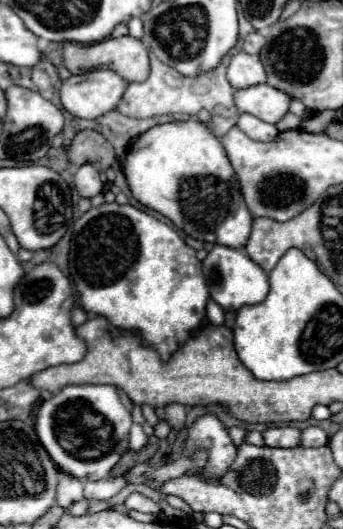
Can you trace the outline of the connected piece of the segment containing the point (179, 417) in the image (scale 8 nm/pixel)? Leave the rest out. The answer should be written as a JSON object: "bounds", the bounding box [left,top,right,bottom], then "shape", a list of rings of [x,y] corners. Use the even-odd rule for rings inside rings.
{"bounds":[164,404,186,430],"shape":[[[170,404],[164,408],[166,412],[166,420],[170,424],[170,428],[174,430],[182,430],[184,428],[184,422],[186,422],[186,408],[180,406],[180,404]]]}

